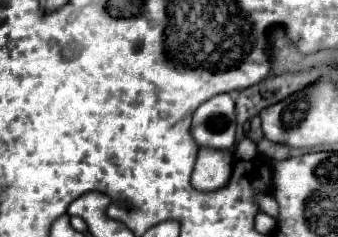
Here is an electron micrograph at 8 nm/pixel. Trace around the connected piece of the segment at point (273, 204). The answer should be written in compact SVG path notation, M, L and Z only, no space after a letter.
M257 193L255 199L257 199L257 205L259 205L259 209L261 209L263 213L271 215L273 219L277 217L277 201L275 201L273 195L269 195L269 193Z

